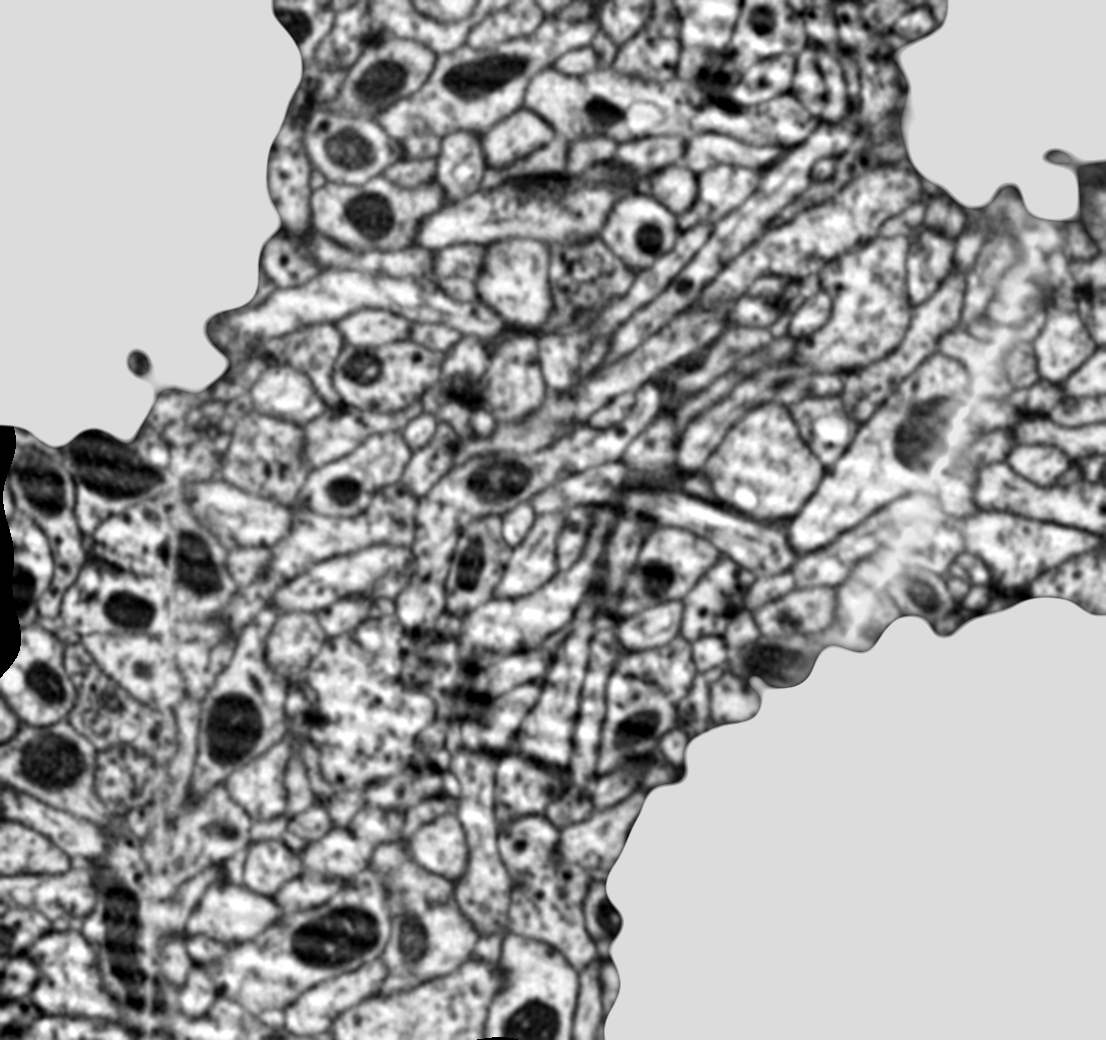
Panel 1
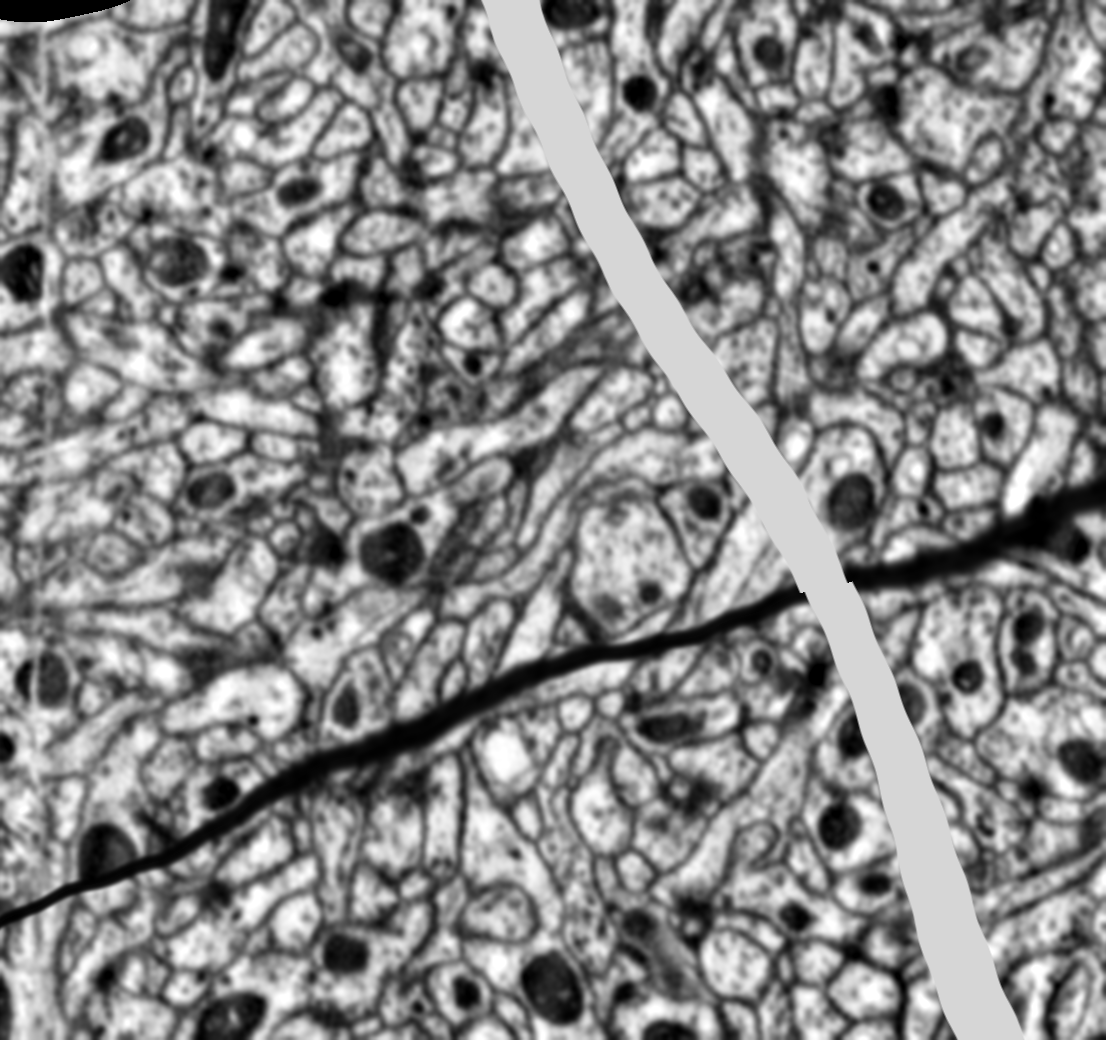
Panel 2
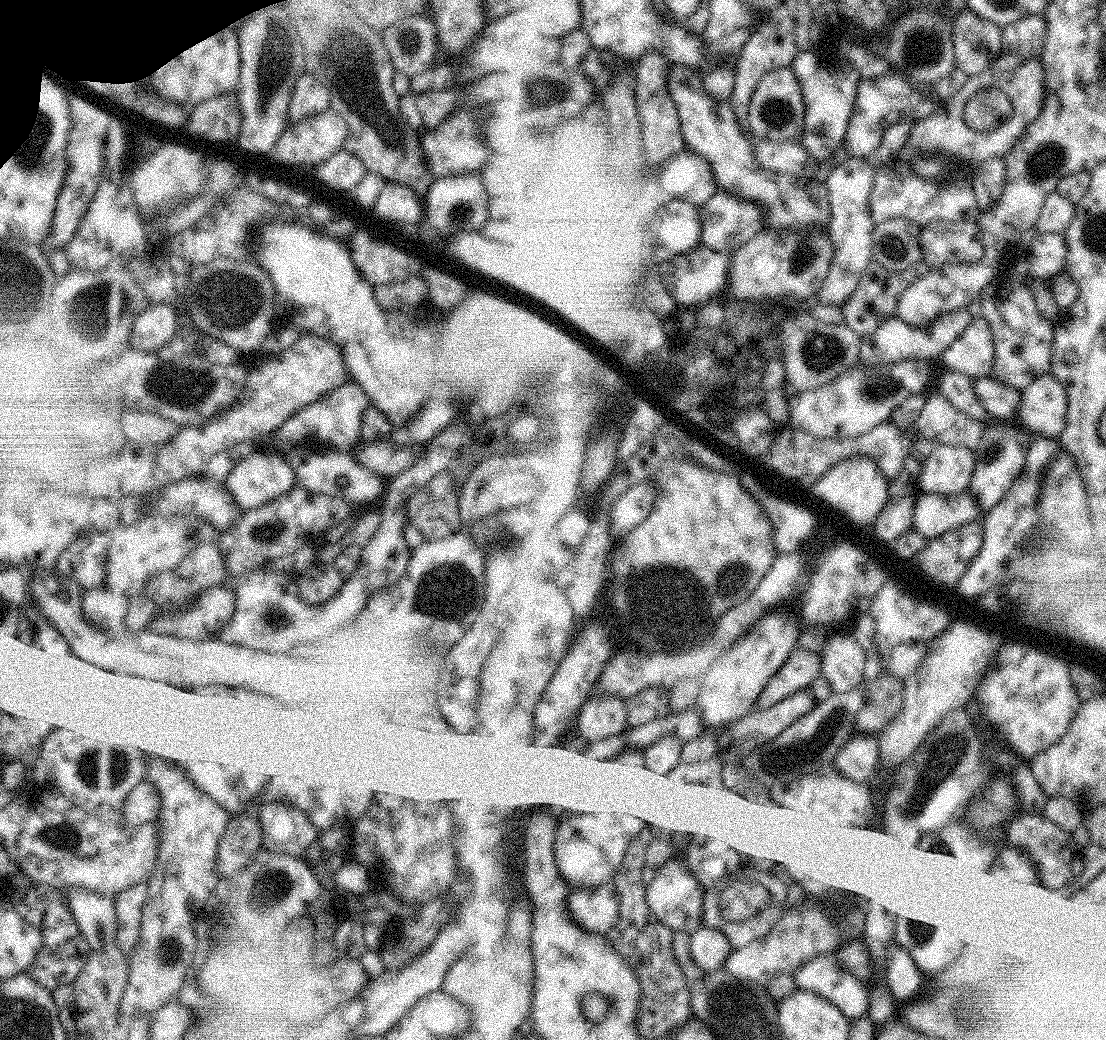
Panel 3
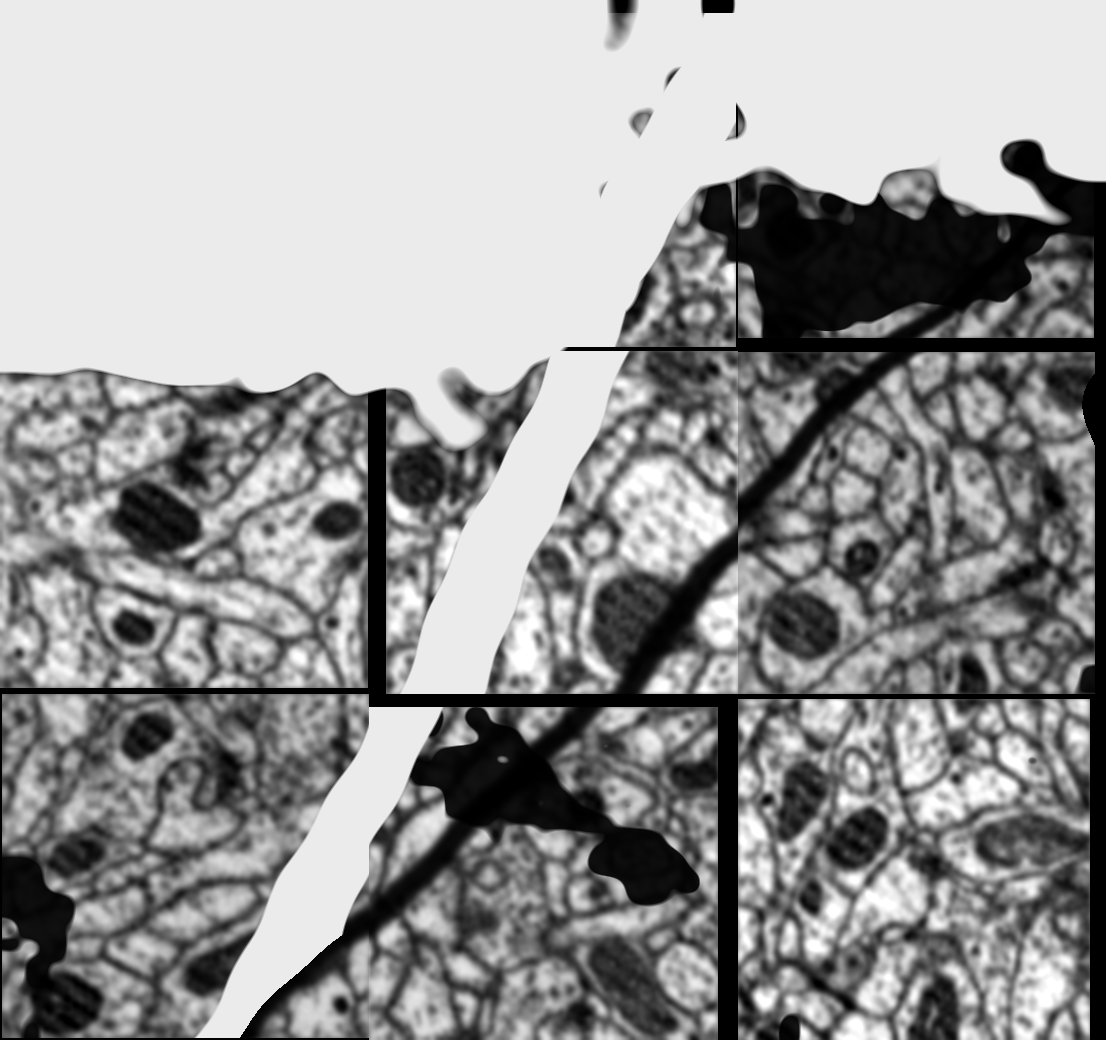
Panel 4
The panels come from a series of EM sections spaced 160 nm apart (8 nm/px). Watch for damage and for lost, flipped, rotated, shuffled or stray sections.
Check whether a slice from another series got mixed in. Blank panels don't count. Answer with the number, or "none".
none

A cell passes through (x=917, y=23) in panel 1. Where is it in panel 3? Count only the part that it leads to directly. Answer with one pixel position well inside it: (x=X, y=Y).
(x=783, y=158)

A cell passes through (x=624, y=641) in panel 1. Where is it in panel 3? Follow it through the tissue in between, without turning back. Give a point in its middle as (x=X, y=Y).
(x=603, y=717)

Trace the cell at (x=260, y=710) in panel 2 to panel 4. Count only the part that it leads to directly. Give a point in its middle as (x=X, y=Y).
(x=239, y=648)

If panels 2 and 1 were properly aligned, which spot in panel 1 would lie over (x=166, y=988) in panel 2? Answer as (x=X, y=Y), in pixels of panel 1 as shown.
(x=289, y=885)

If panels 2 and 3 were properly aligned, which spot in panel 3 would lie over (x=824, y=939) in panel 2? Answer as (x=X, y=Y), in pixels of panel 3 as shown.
(x=913, y=1015)

